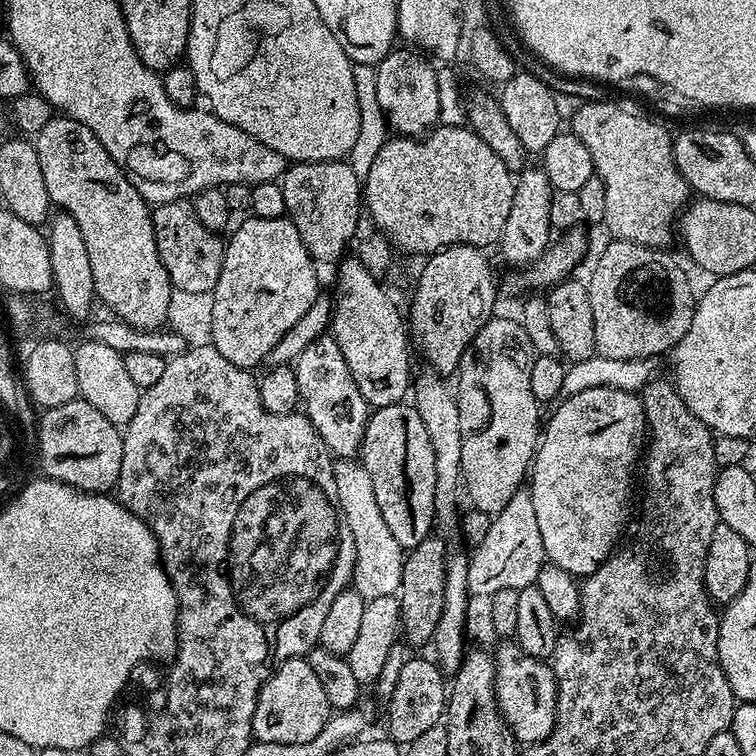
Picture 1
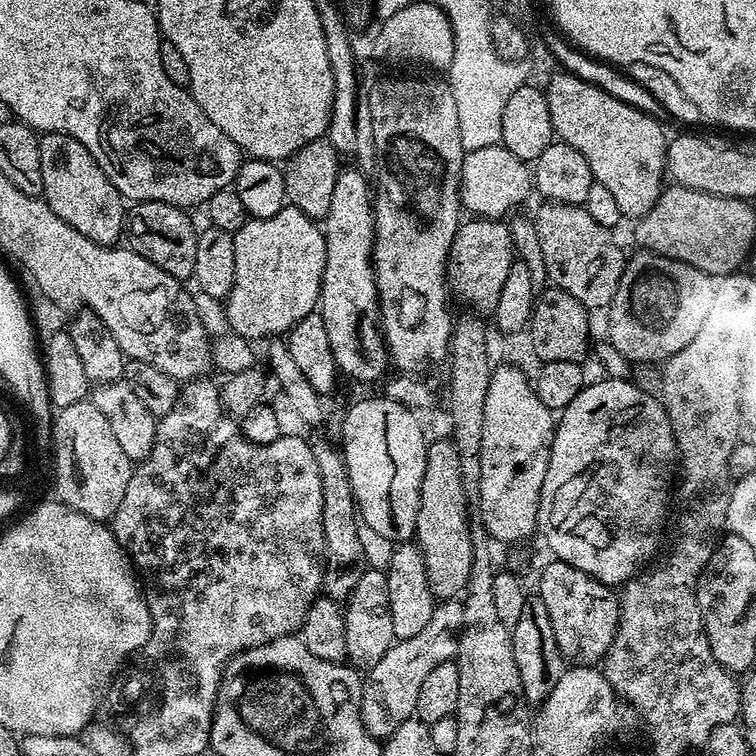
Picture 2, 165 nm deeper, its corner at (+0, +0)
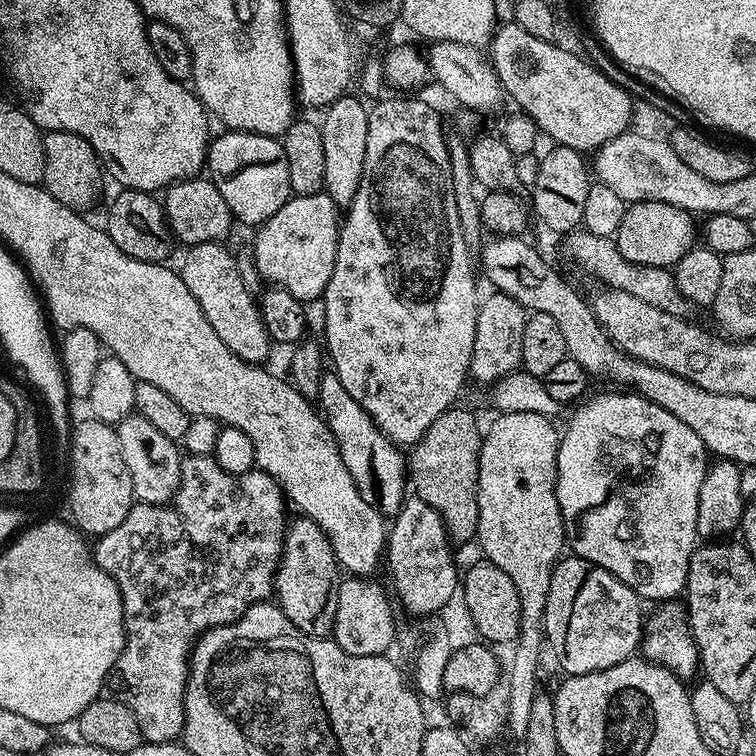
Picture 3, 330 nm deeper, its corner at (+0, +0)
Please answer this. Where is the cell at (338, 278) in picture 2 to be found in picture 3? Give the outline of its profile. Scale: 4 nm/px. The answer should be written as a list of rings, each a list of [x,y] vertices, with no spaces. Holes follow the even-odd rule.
[[[352,95],[339,96],[335,102],[323,109],[324,120],[319,121],[322,151],[326,157],[324,191],[338,206],[351,204],[354,194],[358,194],[358,186],[362,182],[362,170],[366,162],[366,134],[370,131],[369,105],[359,95],[356,95],[357,97]]]

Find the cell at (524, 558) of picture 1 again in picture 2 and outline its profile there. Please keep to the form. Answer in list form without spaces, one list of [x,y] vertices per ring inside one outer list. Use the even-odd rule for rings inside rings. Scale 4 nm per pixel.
[[[453,598],[437,603],[430,614],[430,622],[414,638],[396,640],[374,662],[374,666],[367,669],[363,677],[364,689],[362,690],[362,722],[366,730],[374,737],[387,738],[394,734],[402,722],[413,719],[418,706],[418,690],[422,690],[422,682],[434,670],[434,666],[442,666],[442,662],[452,660],[458,650],[460,629],[462,622],[463,603]]]

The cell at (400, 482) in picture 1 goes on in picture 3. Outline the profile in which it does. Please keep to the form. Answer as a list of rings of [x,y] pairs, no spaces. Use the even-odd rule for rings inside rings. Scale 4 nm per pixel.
[[[328,370],[320,378],[320,395],[318,408],[322,413],[328,428],[340,447],[342,462],[346,462],[346,470],[354,478],[362,496],[367,496],[385,518],[395,517],[396,511],[404,505],[406,491],[410,484],[410,473],[401,449],[370,418],[350,394],[346,394],[346,386],[338,382],[335,372]]]

